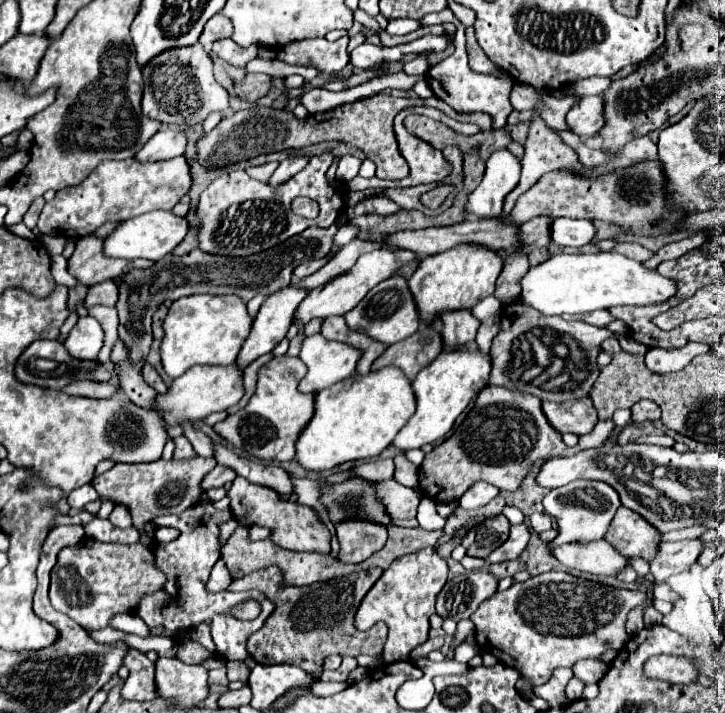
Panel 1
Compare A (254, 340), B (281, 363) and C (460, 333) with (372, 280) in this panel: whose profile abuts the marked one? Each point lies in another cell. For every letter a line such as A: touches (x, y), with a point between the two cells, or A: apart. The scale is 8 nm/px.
A: touches (298, 306)
B: apart
C: apart

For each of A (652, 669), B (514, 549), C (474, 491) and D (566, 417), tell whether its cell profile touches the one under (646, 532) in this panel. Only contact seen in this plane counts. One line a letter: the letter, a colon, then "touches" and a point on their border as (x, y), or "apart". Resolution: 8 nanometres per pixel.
A: apart
B: apart
C: apart
D: apart

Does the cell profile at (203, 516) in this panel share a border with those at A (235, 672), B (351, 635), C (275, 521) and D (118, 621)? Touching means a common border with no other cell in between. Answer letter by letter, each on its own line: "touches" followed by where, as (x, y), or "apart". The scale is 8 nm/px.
A: touches (236, 659)
B: touches (265, 619)
C: touches (231, 512)
D: touches (142, 620)

